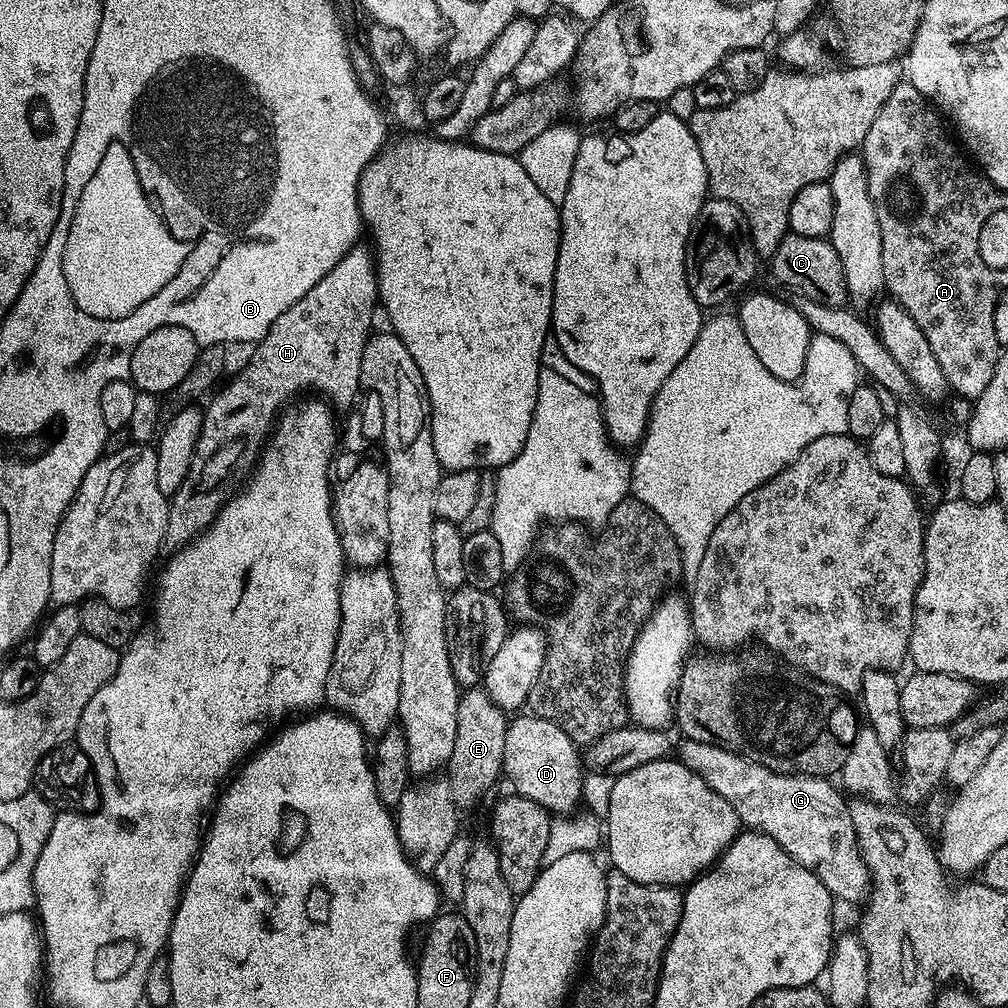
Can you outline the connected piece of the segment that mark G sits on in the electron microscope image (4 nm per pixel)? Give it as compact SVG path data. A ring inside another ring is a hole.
M685 739L683 743L681 763L694 770L702 782L734 806L734 814L738 814L745 829L774 838L786 854L816 875L837 901L860 900L869 895L870 873L860 855L854 822L850 822L848 800L840 797L841 789L836 789L831 779L772 772L766 766L708 740Z

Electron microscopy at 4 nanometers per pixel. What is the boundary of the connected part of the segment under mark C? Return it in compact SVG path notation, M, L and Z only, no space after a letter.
M789 234L770 257L770 264L772 264L772 272L776 275L777 282L793 288L796 292L801 292L799 295L803 299L822 302L822 306L835 308L843 308L849 303L844 267L834 246L827 239Z

